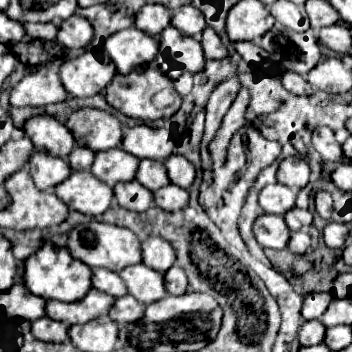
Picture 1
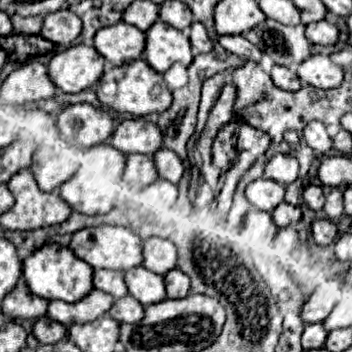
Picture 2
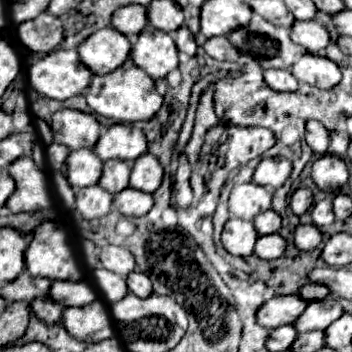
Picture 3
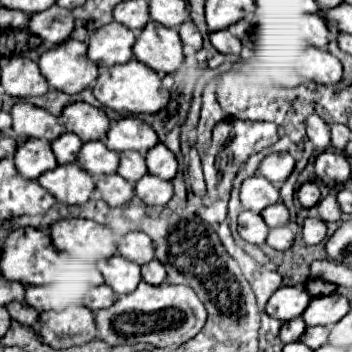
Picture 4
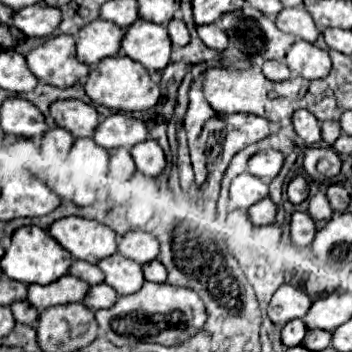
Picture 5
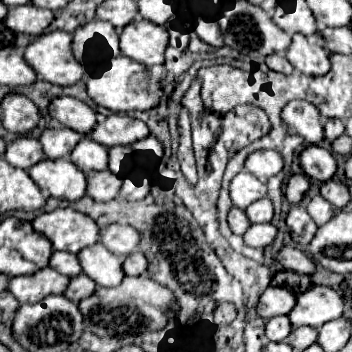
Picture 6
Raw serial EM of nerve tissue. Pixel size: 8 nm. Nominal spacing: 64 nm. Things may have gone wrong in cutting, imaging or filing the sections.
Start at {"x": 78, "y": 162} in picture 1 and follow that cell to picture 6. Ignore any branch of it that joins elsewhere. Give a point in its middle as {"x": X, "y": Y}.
{"x": 57, "y": 143}

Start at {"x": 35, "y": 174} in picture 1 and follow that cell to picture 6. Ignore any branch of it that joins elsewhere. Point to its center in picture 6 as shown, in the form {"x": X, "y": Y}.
{"x": 25, "y": 152}

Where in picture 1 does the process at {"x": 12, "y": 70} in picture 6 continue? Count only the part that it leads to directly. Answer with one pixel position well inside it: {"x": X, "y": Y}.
{"x": 43, "y": 88}

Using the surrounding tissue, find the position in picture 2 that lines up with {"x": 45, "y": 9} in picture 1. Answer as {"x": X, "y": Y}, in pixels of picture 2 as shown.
{"x": 38, "y": 5}

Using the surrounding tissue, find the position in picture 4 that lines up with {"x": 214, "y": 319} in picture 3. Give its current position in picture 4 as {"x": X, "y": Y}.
{"x": 239, "y": 308}

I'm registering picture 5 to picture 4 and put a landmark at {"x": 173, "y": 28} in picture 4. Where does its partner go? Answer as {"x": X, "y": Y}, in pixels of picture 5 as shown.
{"x": 166, "y": 26}

